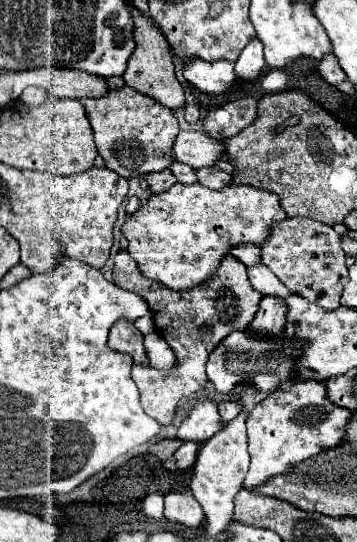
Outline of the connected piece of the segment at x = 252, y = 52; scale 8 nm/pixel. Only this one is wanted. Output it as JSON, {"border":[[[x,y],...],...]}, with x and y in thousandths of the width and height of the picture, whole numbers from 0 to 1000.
{"border":[[[709,68],[692,79],[692,87],[681,90],[675,105],[664,109],[664,142],[675,142],[675,146],[714,146],[737,124],[742,124],[737,79],[720,68]]]}

